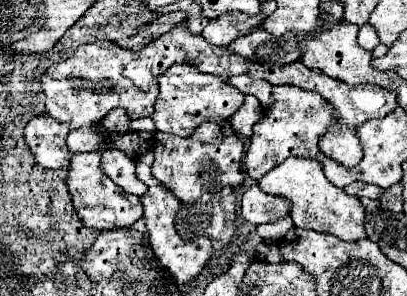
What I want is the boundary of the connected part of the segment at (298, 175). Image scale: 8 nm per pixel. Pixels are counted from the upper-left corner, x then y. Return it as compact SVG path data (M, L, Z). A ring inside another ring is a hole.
M288 158L280 166L276 166L272 172L268 172L258 186L266 194L280 196L290 202L290 215L294 226L314 232L326 232L340 240L364 240L366 238L366 212L358 198L348 196L342 188L336 188L322 170L322 164L318 160L310 158Z

